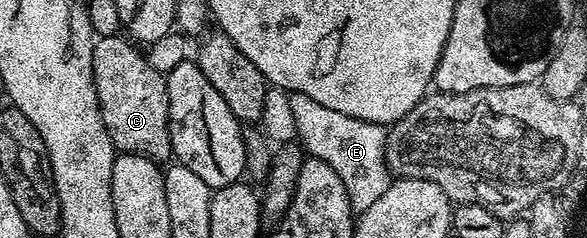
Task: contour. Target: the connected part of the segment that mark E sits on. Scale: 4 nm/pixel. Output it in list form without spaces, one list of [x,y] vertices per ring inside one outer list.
[[[293,91],[287,96],[286,111],[292,114],[292,123],[296,126],[295,138],[305,152],[313,159],[326,161],[326,165],[330,165],[330,169],[342,177],[342,185],[346,185],[353,212],[370,209],[370,205],[374,205],[374,201],[386,193],[390,172],[384,163],[384,146],[388,140],[385,124],[346,117],[346,113],[338,113],[338,109],[318,105],[314,97],[306,97],[306,93],[301,91]]]

